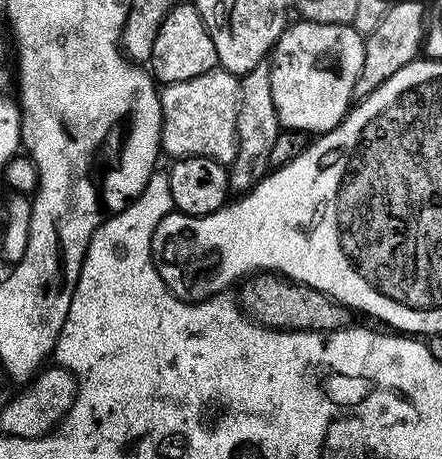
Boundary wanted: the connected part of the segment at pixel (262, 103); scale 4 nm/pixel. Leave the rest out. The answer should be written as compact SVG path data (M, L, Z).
M246 75L240 81L238 100L238 151L230 166L230 187L235 194L245 195L271 172L269 156L280 132L276 103L272 99L272 79L268 75Z

